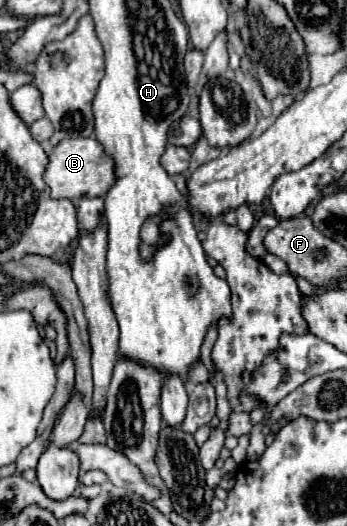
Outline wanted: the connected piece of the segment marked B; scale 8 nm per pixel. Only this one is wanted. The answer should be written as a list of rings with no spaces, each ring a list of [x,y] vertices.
[[[76,137],[64,139],[50,153],[50,163],[44,173],[46,185],[52,189],[52,199],[70,199],[80,197],[102,197],[108,193],[112,183],[116,183],[112,157],[104,151],[102,143],[94,137]]]

